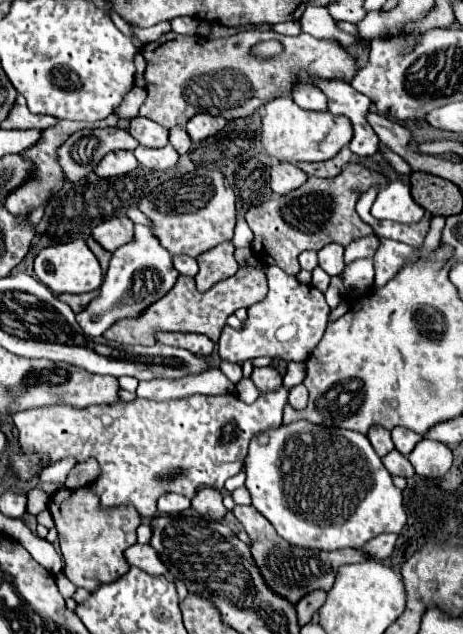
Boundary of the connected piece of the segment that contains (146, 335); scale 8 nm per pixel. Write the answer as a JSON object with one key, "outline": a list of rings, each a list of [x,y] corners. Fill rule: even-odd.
{"outline":[[[263,267],[239,269],[233,277],[215,283],[207,293],[199,293],[195,289],[193,277],[179,275],[175,287],[167,295],[151,303],[139,317],[119,319],[103,333],[103,337],[111,341],[119,341],[123,345],[155,345],[157,343],[155,333],[159,331],[183,331],[183,333],[187,331],[187,333],[203,333],[217,343],[221,335],[221,327],[225,325],[227,317],[235,313],[239,307],[247,309],[253,303],[261,301],[265,293],[267,293],[267,281],[263,275]]]}

